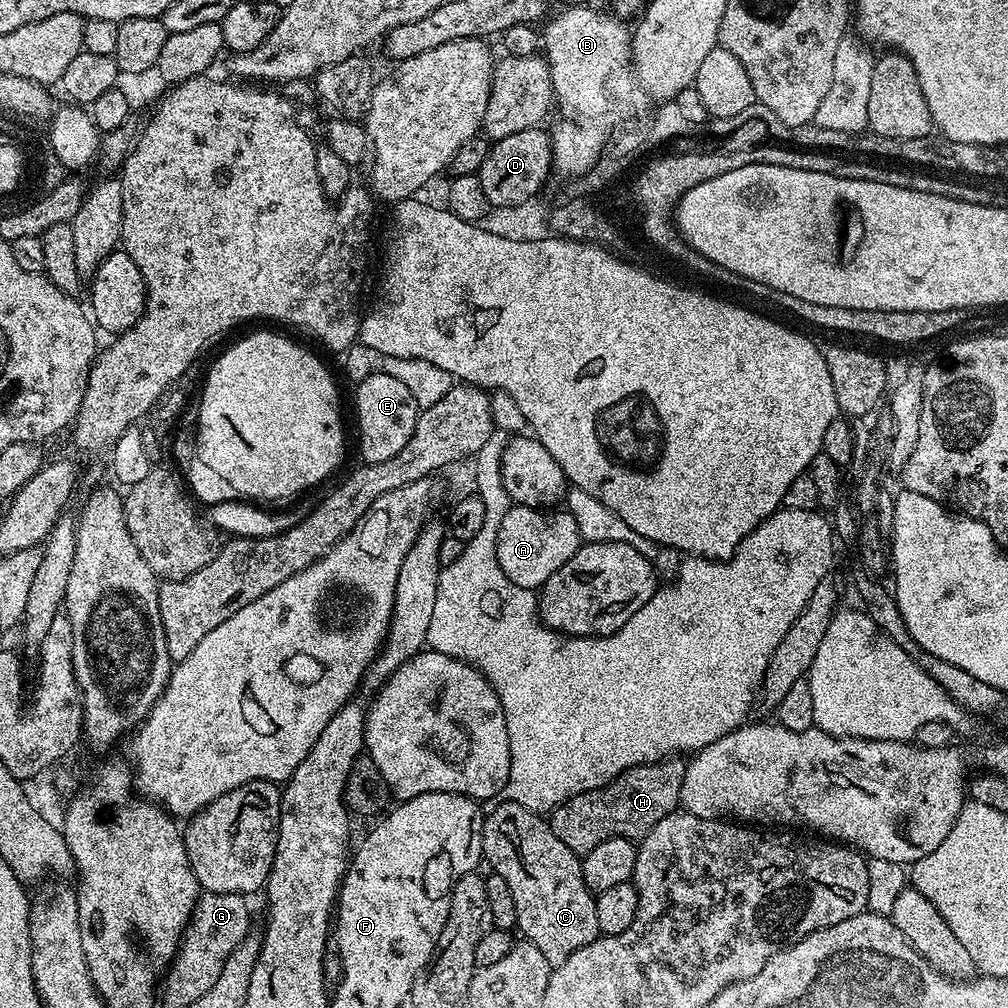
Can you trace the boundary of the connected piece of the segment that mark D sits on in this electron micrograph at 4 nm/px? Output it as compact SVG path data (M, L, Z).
M537 126L518 130L506 138L495 141L489 147L485 161L479 170L482 190L486 193L491 207L518 206L541 195L548 175L553 175L552 137L543 127Z

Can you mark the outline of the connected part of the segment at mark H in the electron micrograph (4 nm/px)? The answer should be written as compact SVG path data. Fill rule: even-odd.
M680 758L654 760L636 764L609 784L601 788L586 790L574 798L559 804L550 813L550 823L554 834L575 856L583 857L606 842L606 838L626 838L633 842L644 839L666 814L680 808L680 791L684 777L685 761Z

